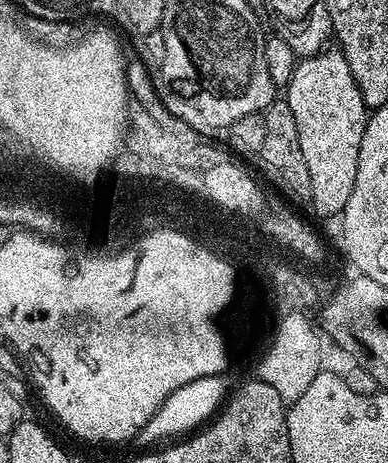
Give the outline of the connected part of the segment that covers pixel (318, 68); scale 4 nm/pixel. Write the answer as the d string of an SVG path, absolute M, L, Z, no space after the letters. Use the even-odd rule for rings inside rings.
M337 47L326 48L314 57L300 58L289 80L287 92L291 115L295 115L295 127L299 131L299 148L303 151L303 163L307 163L307 175L311 175L309 205L321 217L336 218L344 213L347 199L351 199L351 187L355 187L355 171L359 171L359 147L363 143L367 120L363 95L359 95L359 87L351 75L351 67L347 67L347 59Z

